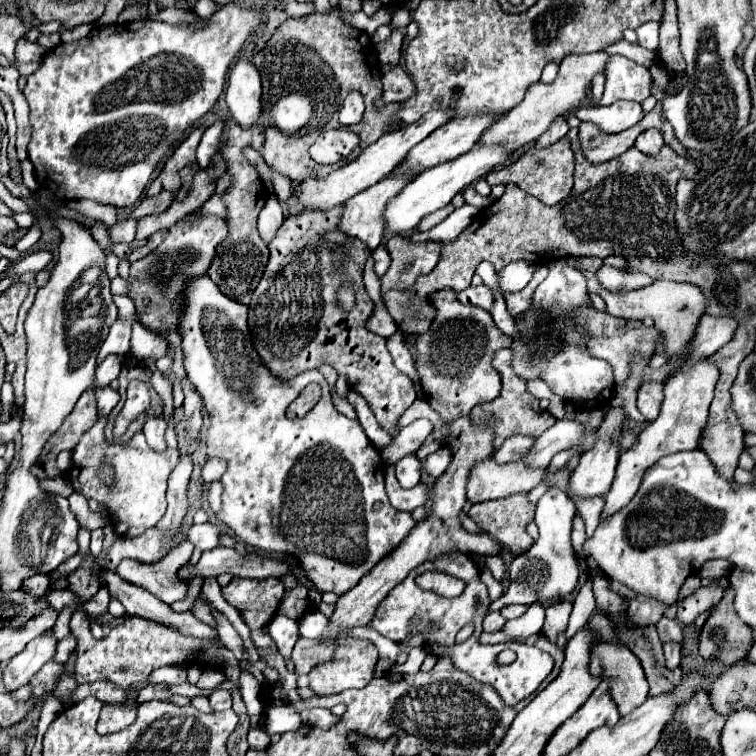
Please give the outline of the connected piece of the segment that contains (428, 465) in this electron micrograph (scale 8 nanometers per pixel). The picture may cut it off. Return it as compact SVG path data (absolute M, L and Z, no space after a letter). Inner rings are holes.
M443 446L443 448L439 448L437 452L433 452L431 456L427 456L427 460L425 460L425 470L427 470L431 476L439 478L439 476L449 468L451 458L453 458L453 450L451 450L449 446Z

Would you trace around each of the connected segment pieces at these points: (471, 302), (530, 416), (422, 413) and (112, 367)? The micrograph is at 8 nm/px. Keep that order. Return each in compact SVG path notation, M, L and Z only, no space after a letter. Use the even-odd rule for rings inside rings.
M469 286L461 292L455 292L457 294L457 300L465 306L479 306L479 308L485 308L485 310L491 310L493 306L493 294L487 286Z
M511 350L497 351L492 358L491 364L501 375L501 392L494 400L476 405L472 409L469 418L471 418L473 424L479 424L485 418L491 420L491 428L493 428L493 452L495 452L495 450L499 450L499 446L503 444L503 440L511 438L511 434L515 434L515 432L517 434L531 434L533 438L537 438L541 432L545 432L547 428L551 428L557 420L547 410L539 408L539 400L533 398L527 392L525 382L513 374L513 368L511 368Z
M417 398L415 402L413 402L413 406L411 406L411 408L403 414L403 418L399 420L399 426L403 428L403 426L411 424L411 422L413 422L413 420L417 420L417 418L427 418L427 420L431 420L435 428L443 426L443 422L441 422L439 414L435 414L435 412L431 410L431 406L429 406L423 398Z
M109 354L97 368L97 388L101 386L109 386L111 380L115 380L119 376L119 370L121 370L121 358L117 354Z

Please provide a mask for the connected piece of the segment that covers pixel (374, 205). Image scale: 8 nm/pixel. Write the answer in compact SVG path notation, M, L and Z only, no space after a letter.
M389 176L377 182L375 186L355 194L343 206L343 214L339 220L339 230L363 240L371 250L375 250L383 240L383 206L387 198L399 194L399 190L413 176Z

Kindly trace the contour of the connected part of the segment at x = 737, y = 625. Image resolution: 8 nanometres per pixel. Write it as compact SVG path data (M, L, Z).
M727 588L699 634L699 654L707 662L733 666L745 660L753 646L753 630L737 616L733 598L735 592Z

